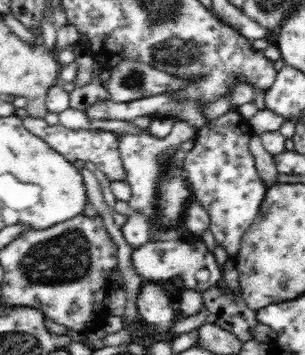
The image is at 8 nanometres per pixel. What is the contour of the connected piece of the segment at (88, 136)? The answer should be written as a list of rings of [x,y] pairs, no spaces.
[[[26,117],[23,125],[28,132],[42,139],[54,152],[62,155],[70,164],[76,161],[92,162],[98,171],[102,171],[108,181],[126,181],[127,173],[123,166],[119,135],[112,131],[102,129],[66,129],[59,124],[49,127],[44,119],[34,119]]]

